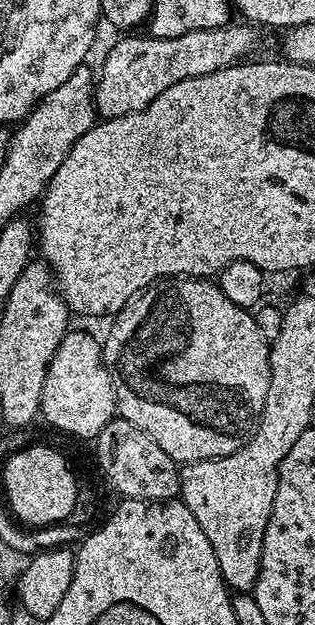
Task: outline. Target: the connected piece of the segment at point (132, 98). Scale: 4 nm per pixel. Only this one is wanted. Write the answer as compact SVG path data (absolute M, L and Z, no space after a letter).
M233 21L218 29L182 33L182 37L153 39L147 33L120 37L109 49L95 76L95 114L105 120L144 111L154 97L166 93L166 89L170 89L170 85L178 85L178 81L202 77L247 60L251 56L248 54L256 47L256 31L257 28L247 22Z

